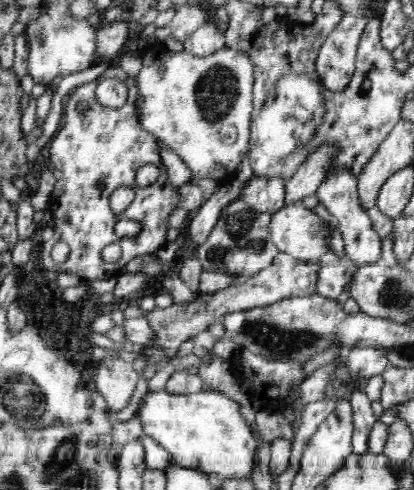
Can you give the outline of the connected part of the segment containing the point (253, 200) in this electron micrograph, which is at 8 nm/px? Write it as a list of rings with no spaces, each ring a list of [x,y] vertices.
[[[254,176],[244,185],[240,199],[254,210],[272,215],[286,206],[286,181]]]

